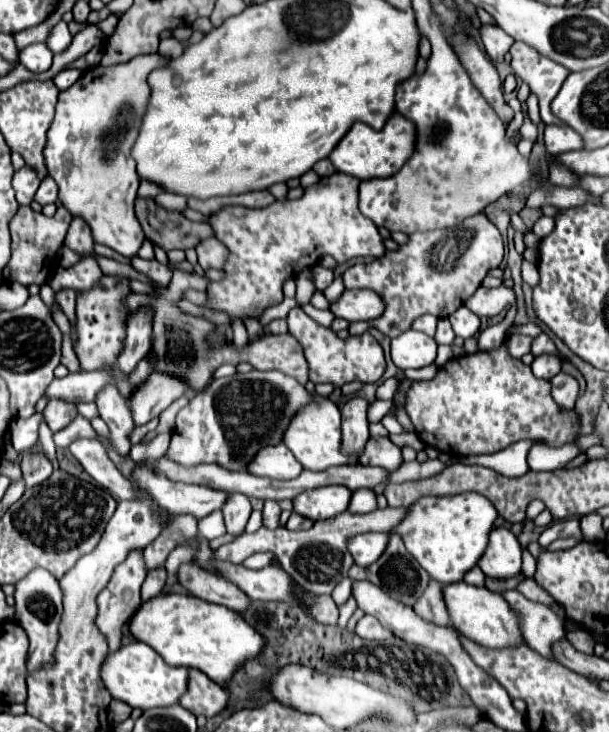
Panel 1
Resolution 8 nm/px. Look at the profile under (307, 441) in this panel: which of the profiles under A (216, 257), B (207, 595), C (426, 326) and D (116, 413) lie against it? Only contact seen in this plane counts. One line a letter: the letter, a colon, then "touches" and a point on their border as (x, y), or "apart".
A: apart
B: apart
C: apart
D: apart

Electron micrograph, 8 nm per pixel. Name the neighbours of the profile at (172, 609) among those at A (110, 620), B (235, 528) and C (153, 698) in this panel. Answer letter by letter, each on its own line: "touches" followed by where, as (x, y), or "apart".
A: touches (134, 613)
B: apart
C: touches (160, 655)

